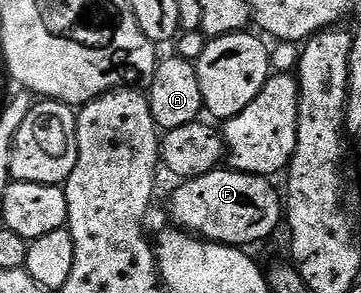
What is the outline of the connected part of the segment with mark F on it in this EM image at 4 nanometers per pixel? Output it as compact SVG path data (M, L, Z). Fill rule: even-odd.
M219 168L199 178L185 179L170 198L170 218L175 227L181 228L207 242L219 242L225 246L250 248L253 242L262 242L277 226L284 222L284 198L273 186L269 177L245 174L239 170Z

